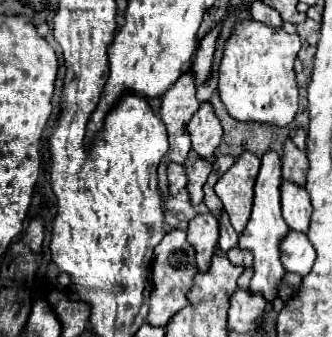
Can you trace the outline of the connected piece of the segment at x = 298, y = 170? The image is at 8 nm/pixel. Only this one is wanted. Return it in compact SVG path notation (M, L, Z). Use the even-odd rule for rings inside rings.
M292 139L284 141L284 153L282 153L282 177L290 181L304 183L308 173L308 157L306 151L298 149Z

